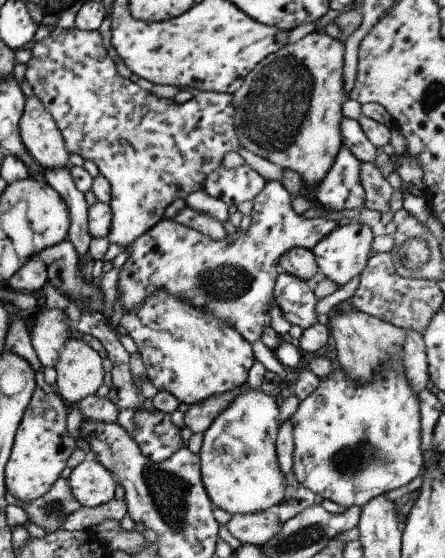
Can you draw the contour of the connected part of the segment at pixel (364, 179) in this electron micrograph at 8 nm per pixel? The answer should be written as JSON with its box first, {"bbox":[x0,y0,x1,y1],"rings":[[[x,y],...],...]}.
{"bbox":[358,162,394,214],"rings":[[[360,162],[358,180],[364,190],[365,208],[377,210],[381,214],[390,210],[388,200],[394,190],[375,165]]]}

